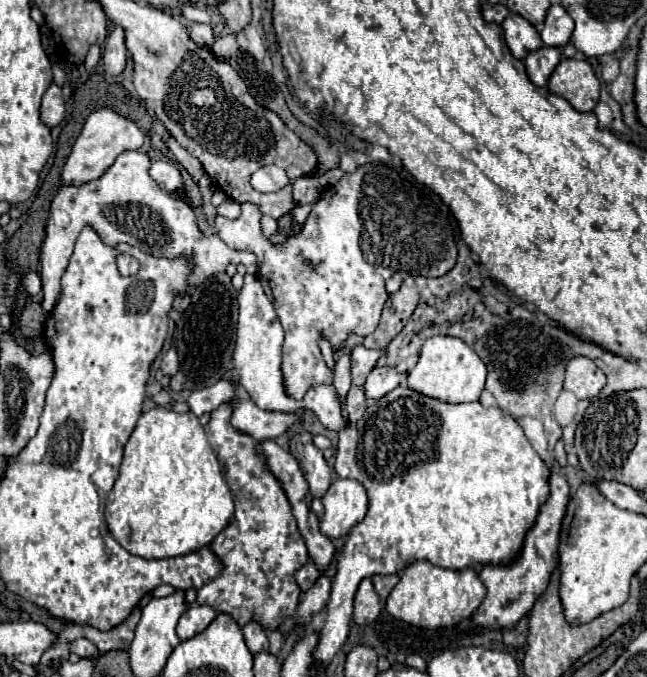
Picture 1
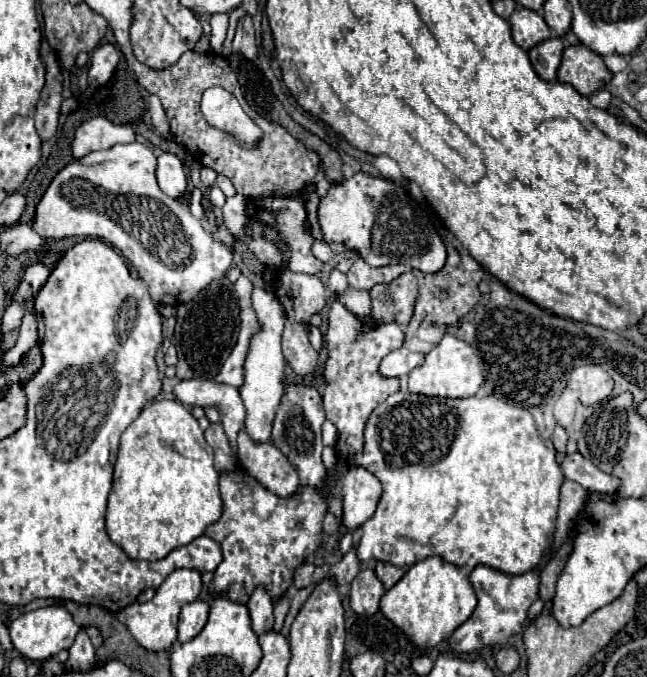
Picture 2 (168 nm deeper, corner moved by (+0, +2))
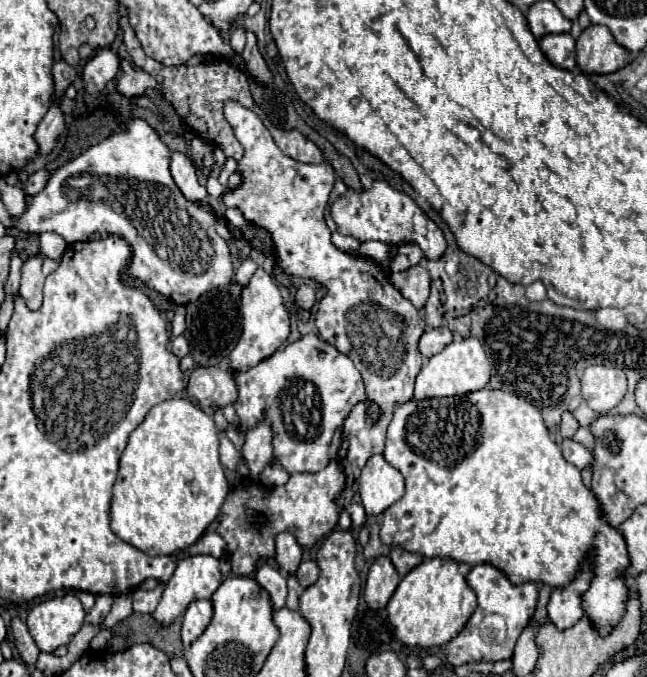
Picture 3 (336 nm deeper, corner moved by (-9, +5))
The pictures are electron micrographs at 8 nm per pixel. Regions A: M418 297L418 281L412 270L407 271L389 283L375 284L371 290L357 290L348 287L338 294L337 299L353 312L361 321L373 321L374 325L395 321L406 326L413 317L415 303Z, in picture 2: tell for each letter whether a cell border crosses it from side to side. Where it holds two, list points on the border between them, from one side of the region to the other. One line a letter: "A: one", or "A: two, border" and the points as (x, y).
A: two, border (368, 291), (370, 297), (370, 318)

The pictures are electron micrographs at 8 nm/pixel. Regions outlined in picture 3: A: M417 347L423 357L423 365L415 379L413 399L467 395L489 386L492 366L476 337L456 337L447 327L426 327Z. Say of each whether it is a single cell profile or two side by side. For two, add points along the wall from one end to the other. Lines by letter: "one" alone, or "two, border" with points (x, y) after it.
A: two, border (456, 337), (437, 353), (423, 358)

